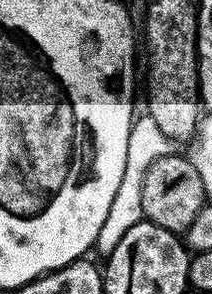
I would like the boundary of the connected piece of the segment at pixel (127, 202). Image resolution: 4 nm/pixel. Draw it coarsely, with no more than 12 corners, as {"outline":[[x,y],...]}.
{"outline":[[146,113],[131,124],[125,173],[94,250],[111,255],[121,237],[144,222],[141,185],[176,140]]}

